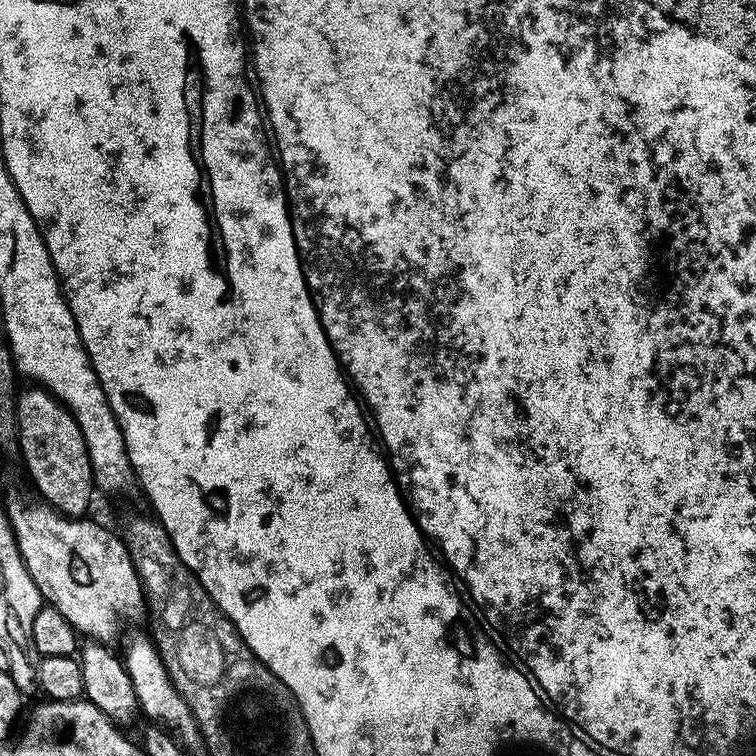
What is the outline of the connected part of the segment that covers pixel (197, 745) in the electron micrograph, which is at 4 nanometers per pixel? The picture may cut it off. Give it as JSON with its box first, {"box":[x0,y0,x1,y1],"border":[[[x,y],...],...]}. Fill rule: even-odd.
{"box":[122,635,201,753],"border":[[[147,635],[130,637],[128,653],[123,653],[122,659],[124,669],[130,674],[130,682],[134,686],[139,711],[145,712],[152,719],[149,721],[159,722],[165,729],[171,730],[177,741],[189,753],[201,751],[200,728],[196,724],[194,714],[190,710],[190,706],[186,706],[182,694],[178,694],[178,690],[170,682],[170,678],[166,674],[166,666],[151,639]]]}

